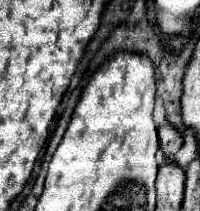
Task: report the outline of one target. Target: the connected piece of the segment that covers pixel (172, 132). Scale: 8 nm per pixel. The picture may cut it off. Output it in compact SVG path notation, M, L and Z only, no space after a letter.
M164 121L164 125L158 129L158 137L160 137L162 155L168 159L174 159L174 153L182 147L180 131L170 121Z

